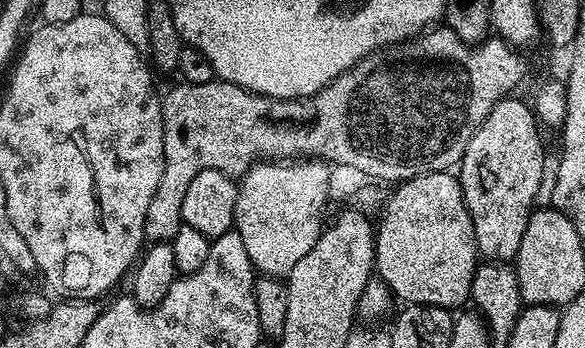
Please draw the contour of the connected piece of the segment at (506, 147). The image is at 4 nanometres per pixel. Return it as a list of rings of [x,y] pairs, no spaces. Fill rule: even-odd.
[[[506,98],[495,104],[467,141],[467,150],[459,165],[461,189],[465,195],[465,205],[471,214],[475,230],[477,251],[486,261],[509,262],[516,257],[519,242],[523,242],[523,233],[527,231],[529,216],[535,211],[534,200],[542,177],[544,158],[547,148],[541,145],[541,136],[537,133],[539,121],[534,109],[521,100]]]

